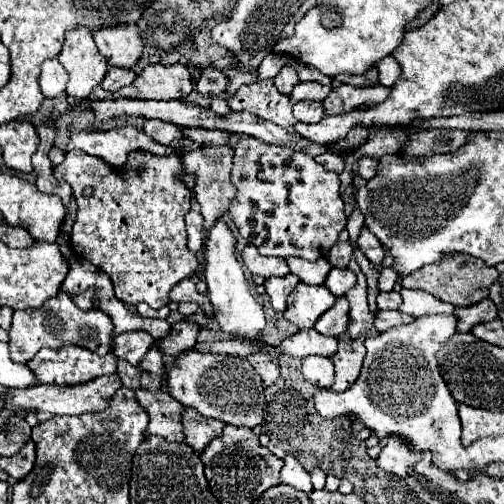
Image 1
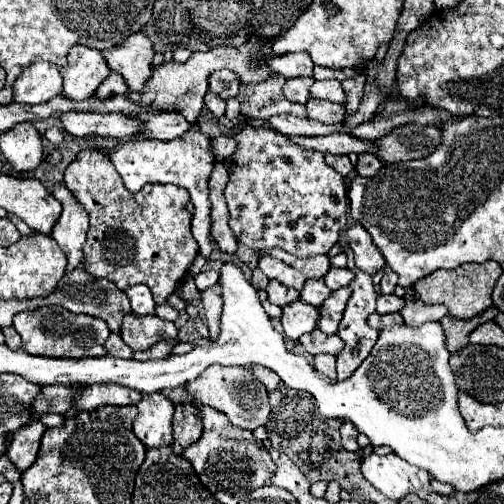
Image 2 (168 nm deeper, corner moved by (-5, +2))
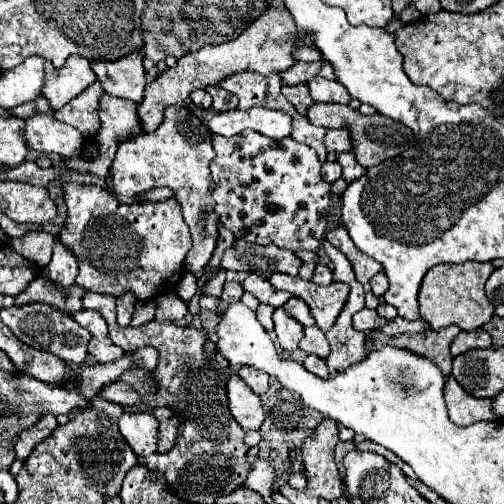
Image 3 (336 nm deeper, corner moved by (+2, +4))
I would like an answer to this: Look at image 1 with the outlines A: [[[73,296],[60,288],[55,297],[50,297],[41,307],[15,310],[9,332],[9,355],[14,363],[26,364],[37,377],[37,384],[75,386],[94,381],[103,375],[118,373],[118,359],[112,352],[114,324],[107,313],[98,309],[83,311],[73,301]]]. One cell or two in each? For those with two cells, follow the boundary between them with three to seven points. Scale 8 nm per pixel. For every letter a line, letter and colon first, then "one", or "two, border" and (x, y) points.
A: two, border (111, 351), (99, 354), (77, 344), (64, 343), (55, 348), (43, 347), (24, 363)

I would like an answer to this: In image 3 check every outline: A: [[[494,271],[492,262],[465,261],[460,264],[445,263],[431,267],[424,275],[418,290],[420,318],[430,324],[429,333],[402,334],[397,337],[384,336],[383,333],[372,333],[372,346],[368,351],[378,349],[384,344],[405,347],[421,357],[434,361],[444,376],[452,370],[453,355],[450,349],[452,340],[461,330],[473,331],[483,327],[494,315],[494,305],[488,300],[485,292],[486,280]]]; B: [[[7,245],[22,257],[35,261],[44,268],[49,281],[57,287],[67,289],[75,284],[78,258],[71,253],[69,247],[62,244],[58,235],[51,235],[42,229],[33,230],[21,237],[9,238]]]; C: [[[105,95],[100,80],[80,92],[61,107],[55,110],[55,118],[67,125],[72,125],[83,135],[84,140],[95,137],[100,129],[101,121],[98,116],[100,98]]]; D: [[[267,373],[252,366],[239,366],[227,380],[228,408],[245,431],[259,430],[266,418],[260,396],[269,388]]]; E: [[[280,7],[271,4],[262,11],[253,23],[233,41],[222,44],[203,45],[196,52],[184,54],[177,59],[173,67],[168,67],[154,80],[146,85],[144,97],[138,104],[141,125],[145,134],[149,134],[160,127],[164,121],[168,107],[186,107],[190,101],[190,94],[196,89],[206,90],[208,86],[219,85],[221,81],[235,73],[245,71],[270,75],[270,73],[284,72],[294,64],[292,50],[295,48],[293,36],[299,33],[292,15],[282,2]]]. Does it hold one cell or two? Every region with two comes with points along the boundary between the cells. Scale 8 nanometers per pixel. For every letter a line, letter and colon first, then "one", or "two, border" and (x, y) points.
A: two, border (430, 329), (454, 324), (460, 330)
B: two, border (55, 236), (52, 254), (44, 269)
C: one
D: two, border (235, 370), (246, 383), (259, 396)
E: one

